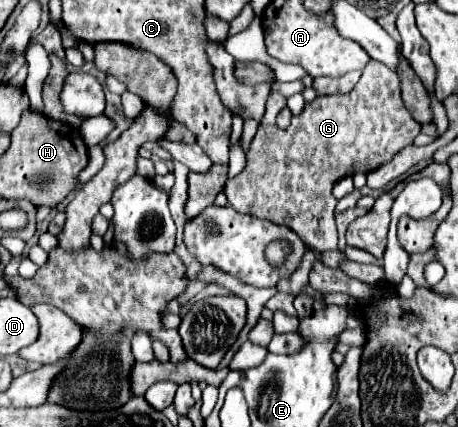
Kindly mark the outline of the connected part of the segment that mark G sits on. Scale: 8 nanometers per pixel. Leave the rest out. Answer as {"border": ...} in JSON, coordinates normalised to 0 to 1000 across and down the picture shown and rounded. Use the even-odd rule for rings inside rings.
{"border":[[[806,143],[784,194],[771,213],[753,222],[710,222],[692,227],[683,241],[670,241],[657,269],[635,279],[627,302],[605,302],[600,293],[566,293],[561,316],[552,321],[548,354],[539,363],[539,391],[491,433],[491,457],[500,480],[522,499],[539,499],[566,513],[583,513],[605,527],[622,527],[644,541],[657,564],[692,588],[731,588],[736,583],[736,532],[731,532],[731,480],[723,443],[727,429],[753,410],[771,410],[771,372],[788,368],[788,391],[823,396],[836,382],[854,377],[862,358],[897,340],[915,316],[919,293],[897,274],[876,232],[871,180],[858,166],[845,166],[836,148]]]}

